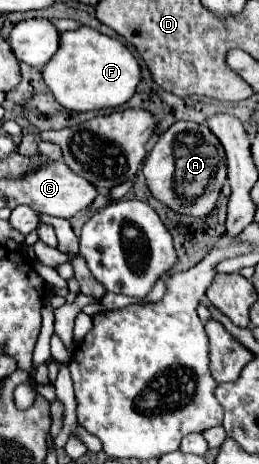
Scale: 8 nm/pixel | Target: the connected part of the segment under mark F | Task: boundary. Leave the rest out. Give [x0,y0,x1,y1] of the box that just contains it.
[42,26,142,112]

